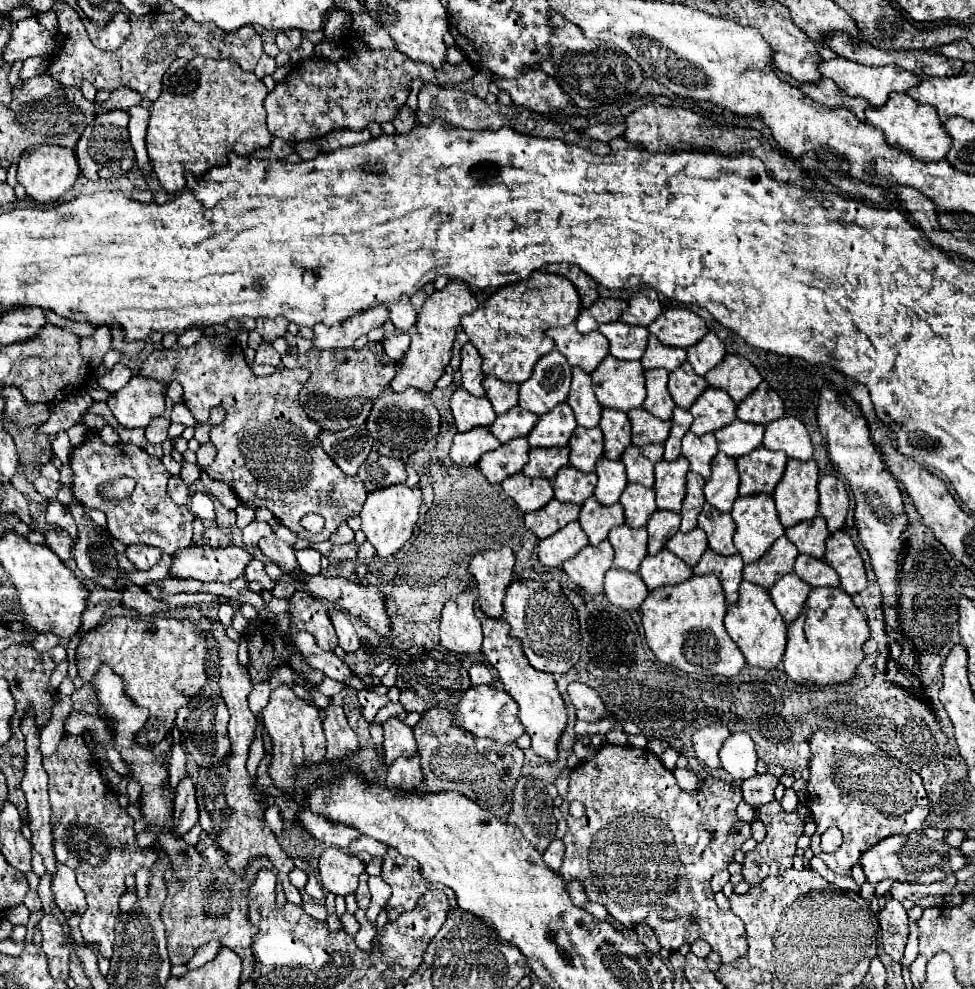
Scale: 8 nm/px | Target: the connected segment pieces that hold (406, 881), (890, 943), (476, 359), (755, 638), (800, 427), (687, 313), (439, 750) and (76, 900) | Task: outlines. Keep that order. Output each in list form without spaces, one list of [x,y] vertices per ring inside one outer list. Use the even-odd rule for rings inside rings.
[[[389,848],[382,866],[382,878],[392,888],[392,896],[386,904],[388,920],[398,918],[402,912],[412,910],[418,898],[426,892],[426,881],[421,878],[418,862],[402,858],[398,863],[394,860],[400,853]]]
[[[888,900],[880,912],[882,946],[890,958],[900,962],[904,958],[904,948],[908,940],[908,914],[898,900]]]
[[[466,342],[462,346],[462,362],[460,362],[460,372],[462,372],[462,386],[474,394],[474,396],[484,396],[484,372],[482,372],[482,358],[478,350],[474,348],[472,342]]]
[[[744,580],[740,584],[738,602],[728,606],[726,630],[732,636],[732,640],[738,644],[738,648],[742,650],[748,666],[772,670],[772,668],[778,668],[778,664],[782,662],[782,656],[786,650],[786,624],[780,618],[780,612],[776,610],[768,590]]]
[[[784,416],[766,426],[764,448],[782,450],[788,458],[812,460],[812,440],[806,426],[796,416]]]
[[[668,308],[648,326],[650,334],[666,346],[688,348],[708,334],[706,322],[688,308]]]
[[[432,708],[414,726],[420,762],[424,770],[426,790],[456,790],[472,798],[478,806],[494,812],[498,818],[508,816],[512,802],[512,788],[520,776],[524,754],[516,744],[502,744],[502,750],[488,750],[488,740],[454,724],[454,712],[448,708]]]
[[[56,862],[56,874],[52,876],[52,894],[62,912],[84,912],[86,898],[76,884],[76,872],[66,864]]]

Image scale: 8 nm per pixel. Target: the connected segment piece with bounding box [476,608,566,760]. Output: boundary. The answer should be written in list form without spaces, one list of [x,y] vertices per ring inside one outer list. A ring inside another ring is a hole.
[[[476,608],[476,616],[480,618],[482,632],[484,632],[482,654],[486,656],[488,664],[492,664],[498,670],[504,690],[516,700],[516,704],[520,708],[520,722],[524,724],[526,732],[532,738],[532,750],[538,756],[542,756],[544,760],[556,760],[558,758],[556,742],[566,726],[566,708],[564,708],[564,700],[556,688],[554,674],[538,672],[536,668],[530,666],[530,662],[526,660],[526,656],[522,652],[520,640],[510,638],[510,626],[504,618],[490,618],[480,608]]]

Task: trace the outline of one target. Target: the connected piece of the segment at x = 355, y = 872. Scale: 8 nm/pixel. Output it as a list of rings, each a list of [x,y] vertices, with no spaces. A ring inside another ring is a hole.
[[[328,848],[320,856],[320,878],[328,892],[348,896],[358,888],[358,876],[366,870],[364,862],[340,848]]]

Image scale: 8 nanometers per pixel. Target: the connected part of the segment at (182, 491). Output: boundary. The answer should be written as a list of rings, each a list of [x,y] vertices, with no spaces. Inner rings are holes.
[[[172,476],[170,482],[168,482],[168,496],[170,496],[176,504],[188,504],[188,500],[190,500],[188,484],[186,484],[180,476]]]

